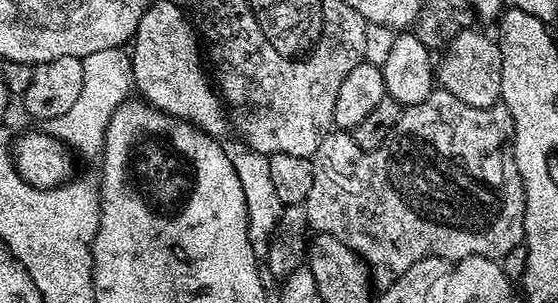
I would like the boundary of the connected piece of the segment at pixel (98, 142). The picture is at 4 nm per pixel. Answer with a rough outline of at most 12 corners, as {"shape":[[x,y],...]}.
{"shape":[[127,48],[82,58],[82,92],[51,137],[99,158],[134,93]]}

